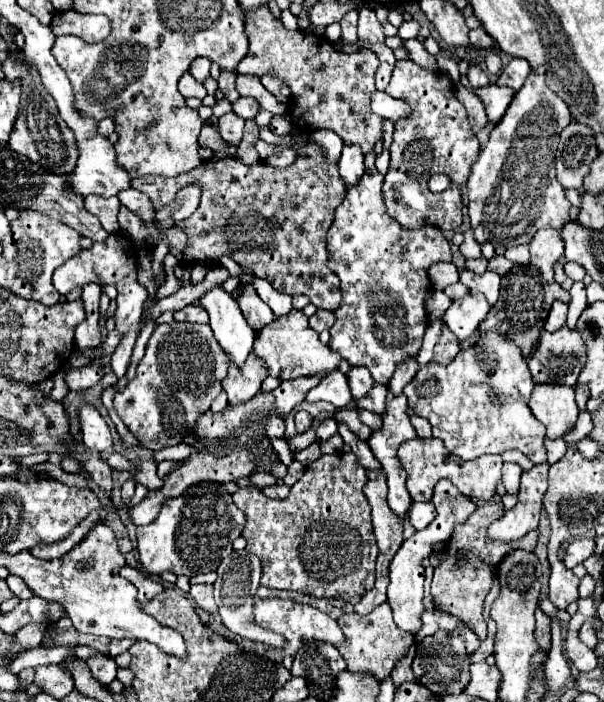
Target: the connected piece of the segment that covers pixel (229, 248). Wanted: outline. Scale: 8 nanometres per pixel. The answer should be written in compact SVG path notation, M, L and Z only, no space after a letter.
M308 143L306 151L306 157L298 157L286 169L278 169L264 163L244 165L236 157L226 157L220 161L210 161L206 165L202 163L194 171L176 177L144 175L132 179L131 187L150 197L154 211L160 211L164 205L172 203L176 193L188 185L198 185L202 189L200 205L190 215L190 219L184 219L164 229L164 239L168 241L170 255L174 255L184 265L196 265L206 261L214 261L214 265L218 265L220 257L224 255L232 257L242 267L252 267L260 263L260 277L270 281L276 291L286 291L288 295L306 295L312 305L334 311L340 305L340 283L338 277L328 269L326 231L332 225L334 209L342 203L346 193L336 165L326 163L324 153L314 143Z

